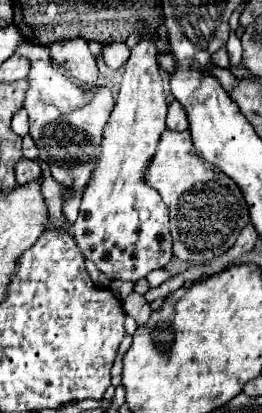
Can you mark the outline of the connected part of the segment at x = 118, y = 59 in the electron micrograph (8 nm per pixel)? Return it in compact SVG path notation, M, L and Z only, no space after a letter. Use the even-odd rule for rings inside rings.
M126 43L102 45L102 59L110 69L120 69L130 57L130 47Z

